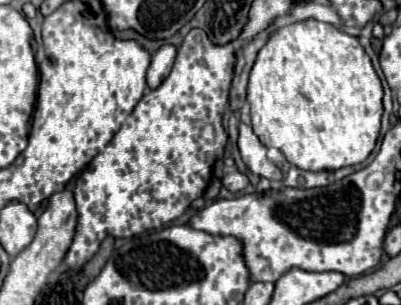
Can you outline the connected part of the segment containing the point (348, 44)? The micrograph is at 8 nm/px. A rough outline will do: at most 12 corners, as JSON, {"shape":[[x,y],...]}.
{"shape":[[274,31],[252,129],[304,171],[360,165],[382,83],[356,37]]}

